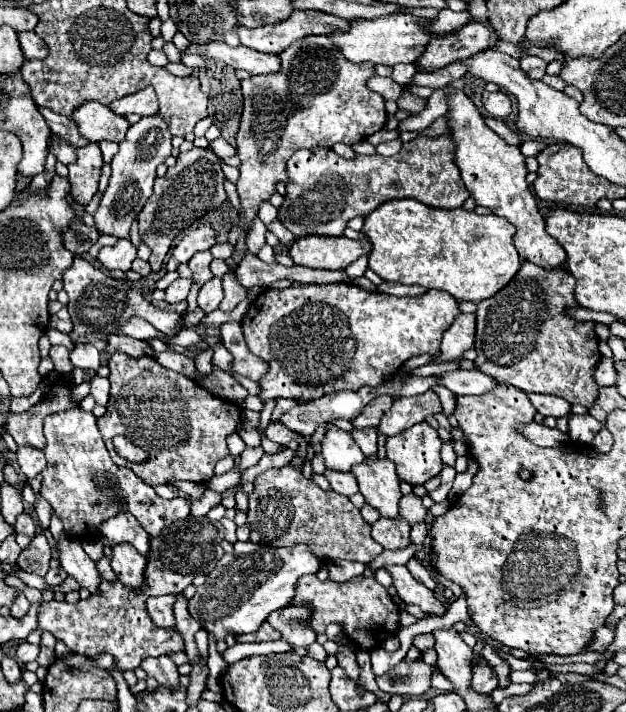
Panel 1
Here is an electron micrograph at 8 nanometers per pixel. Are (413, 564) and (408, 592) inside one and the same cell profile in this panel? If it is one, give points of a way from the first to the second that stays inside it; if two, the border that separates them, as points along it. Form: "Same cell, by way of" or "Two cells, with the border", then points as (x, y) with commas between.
Two cells, with the border (407, 565), (413, 578), (433, 591)

